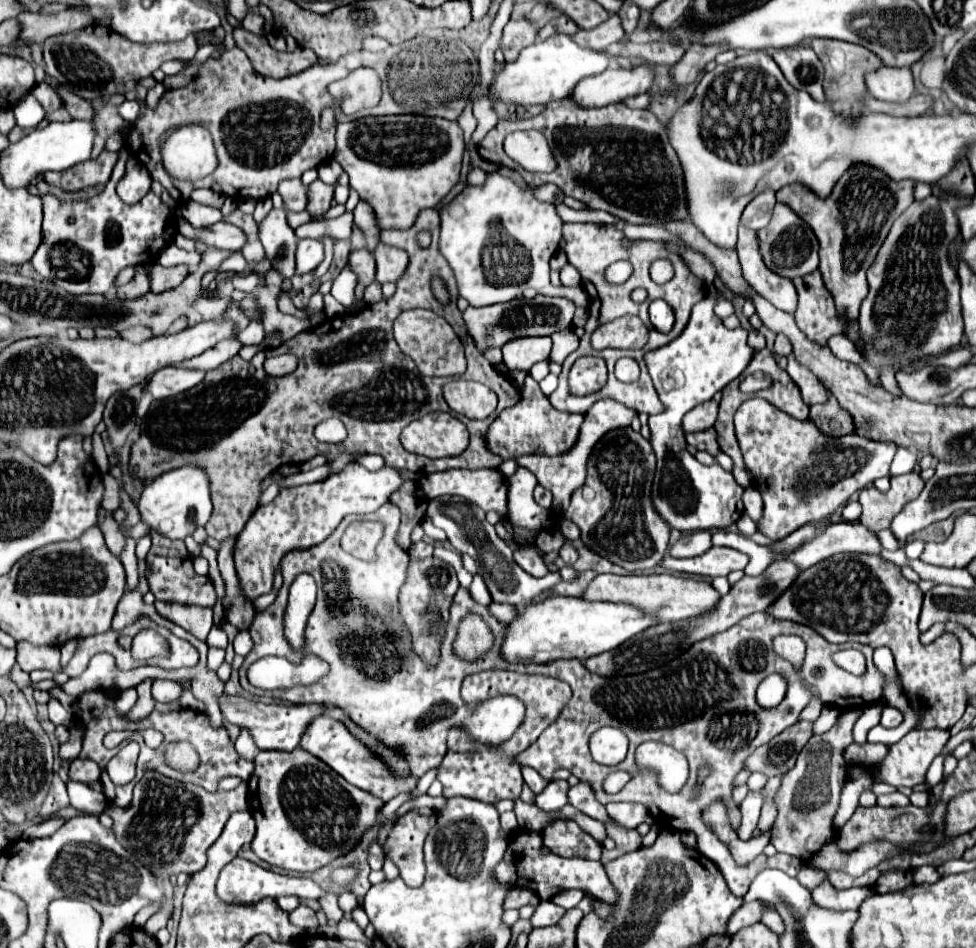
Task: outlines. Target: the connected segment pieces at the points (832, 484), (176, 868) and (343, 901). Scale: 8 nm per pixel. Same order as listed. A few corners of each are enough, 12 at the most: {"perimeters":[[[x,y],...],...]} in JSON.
{"perimeters":[[[765,399],[735,435],[785,539],[889,475],[893,443],[825,435]],[[161,773],[113,817],[157,881],[203,869],[247,785],[203,791]],[[351,891],[339,895],[343,913],[351,913],[357,907],[357,897]]]}

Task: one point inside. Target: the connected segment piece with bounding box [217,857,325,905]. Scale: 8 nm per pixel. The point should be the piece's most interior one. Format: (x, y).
(241, 882)

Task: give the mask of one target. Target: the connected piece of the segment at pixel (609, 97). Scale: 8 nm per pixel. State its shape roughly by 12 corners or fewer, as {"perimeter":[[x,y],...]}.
{"perimeter":[[647,67],[607,69],[581,79],[569,99],[605,107],[647,93]]}

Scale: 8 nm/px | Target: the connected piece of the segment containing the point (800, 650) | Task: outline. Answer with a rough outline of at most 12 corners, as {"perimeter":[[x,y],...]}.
{"perimeter":[[779,635],[773,641],[775,651],[801,665],[806,645],[801,637]]}

